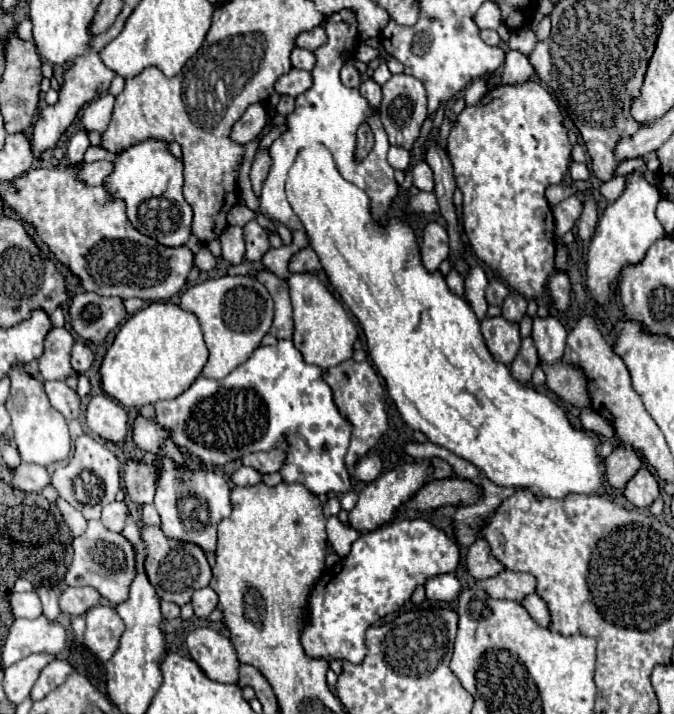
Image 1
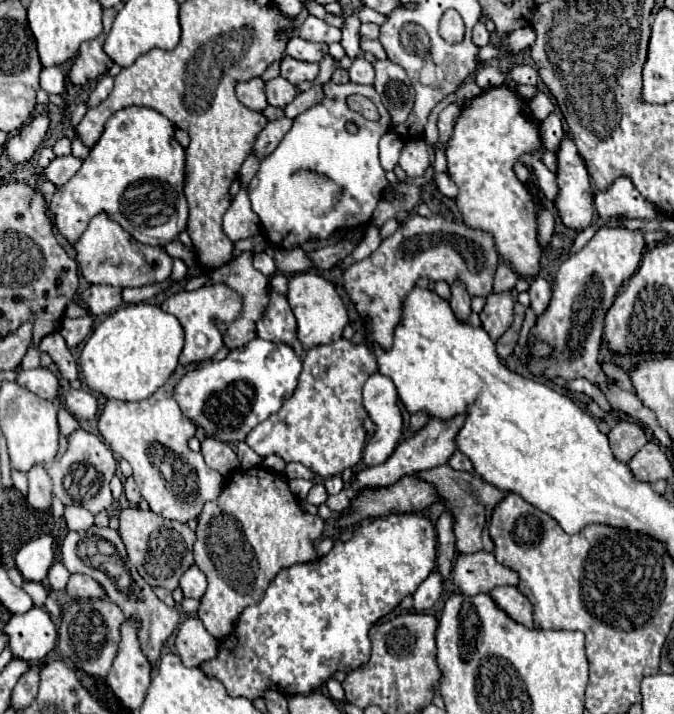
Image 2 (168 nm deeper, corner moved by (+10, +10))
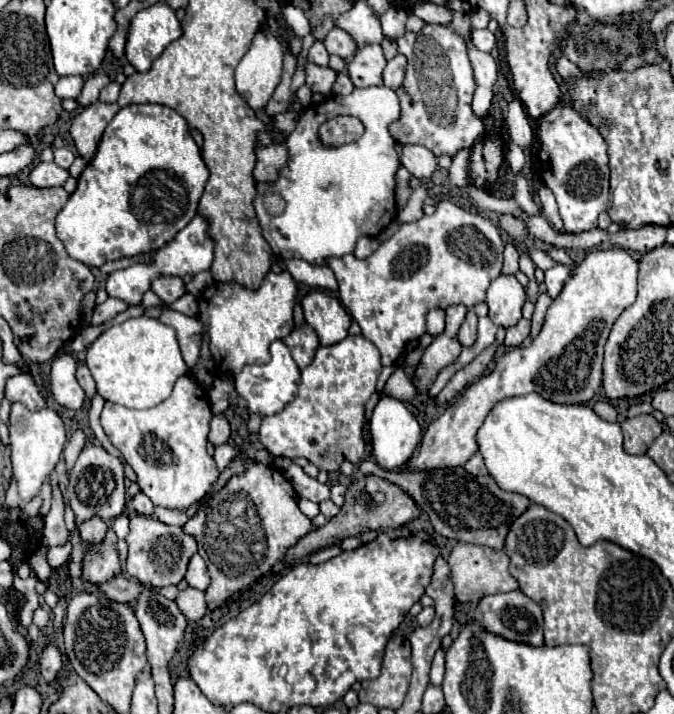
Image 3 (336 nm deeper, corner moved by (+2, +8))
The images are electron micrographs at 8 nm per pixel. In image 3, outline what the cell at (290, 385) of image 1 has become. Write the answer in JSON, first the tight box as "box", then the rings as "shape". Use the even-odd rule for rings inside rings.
{"box":[236,340,300,416],"shape":[[[276,340],[270,344],[270,362],[260,364],[260,366],[244,366],[236,376],[236,392],[238,396],[246,402],[246,412],[248,416],[258,414],[258,416],[272,416],[284,410],[298,394],[298,384],[300,384],[300,368],[294,362],[290,350],[282,340]]]}

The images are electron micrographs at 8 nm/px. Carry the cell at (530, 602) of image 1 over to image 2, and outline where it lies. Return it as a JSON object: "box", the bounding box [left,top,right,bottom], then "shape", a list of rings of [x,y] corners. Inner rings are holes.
{"box":[490,586,534,628],"shape":[[[498,586],[490,592],[494,604],[504,610],[514,622],[524,624],[526,628],[534,628],[532,624],[532,604],[530,600],[518,592],[516,586]]]}

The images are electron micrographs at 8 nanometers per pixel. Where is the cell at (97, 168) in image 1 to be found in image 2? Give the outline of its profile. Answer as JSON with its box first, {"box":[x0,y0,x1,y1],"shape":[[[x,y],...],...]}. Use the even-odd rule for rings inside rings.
{"box":[40,156,82,188],"shape":[[[62,156],[62,158],[54,158],[46,168],[42,168],[40,172],[40,182],[48,180],[52,182],[56,188],[64,186],[82,166],[80,158],[74,156]]]}

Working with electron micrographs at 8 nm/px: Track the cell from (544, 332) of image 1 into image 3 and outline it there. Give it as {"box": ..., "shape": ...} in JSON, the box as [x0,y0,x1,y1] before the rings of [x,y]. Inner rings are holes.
{"box":[544,264,572,298],"shape":[[[558,264],[558,266],[550,268],[550,270],[546,270],[546,280],[544,280],[544,284],[546,284],[546,294],[548,294],[550,298],[556,298],[556,296],[560,294],[560,290],[562,290],[562,286],[564,286],[570,270],[572,270],[572,268],[566,266],[566,264]]]}

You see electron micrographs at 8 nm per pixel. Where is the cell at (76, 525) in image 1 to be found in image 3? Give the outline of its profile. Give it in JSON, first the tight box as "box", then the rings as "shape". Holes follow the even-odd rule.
{"box":[80,516,108,542],"shape":[[[94,516],[80,524],[80,538],[84,542],[102,542],[106,530],[108,530],[108,524],[104,520],[98,520],[98,516]]]}

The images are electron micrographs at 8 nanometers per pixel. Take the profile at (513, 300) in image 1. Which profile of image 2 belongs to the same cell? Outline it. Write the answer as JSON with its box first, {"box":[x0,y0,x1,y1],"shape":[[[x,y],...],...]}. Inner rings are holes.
{"box":[494,262,518,292],"shape":[[[500,262],[498,270],[496,270],[496,276],[494,276],[494,292],[512,290],[516,280],[518,280],[518,274],[506,262]]]}

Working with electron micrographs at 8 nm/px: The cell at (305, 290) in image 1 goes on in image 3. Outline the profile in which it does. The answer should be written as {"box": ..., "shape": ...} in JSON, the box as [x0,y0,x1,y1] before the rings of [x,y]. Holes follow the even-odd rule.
{"box":[302,290,352,344],"shape":[[[312,290],[302,298],[304,320],[316,330],[320,344],[338,344],[348,336],[352,324],[350,314],[336,296],[326,290]]]}

